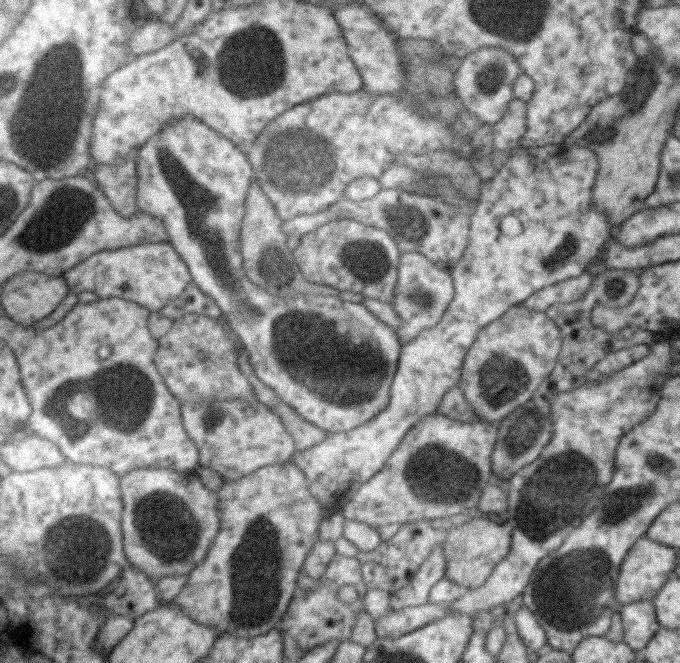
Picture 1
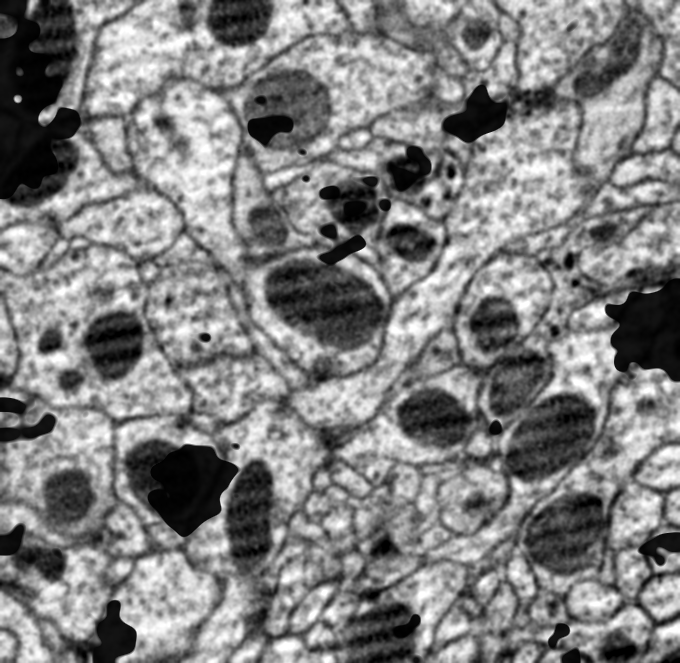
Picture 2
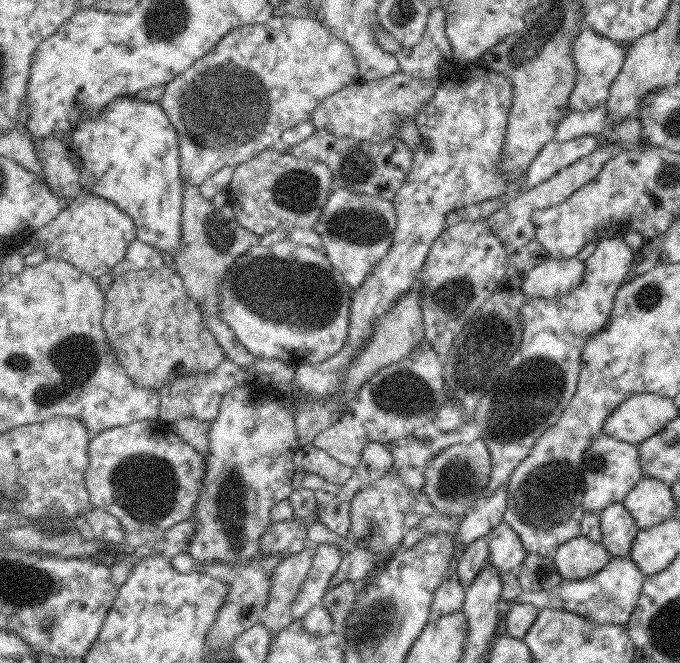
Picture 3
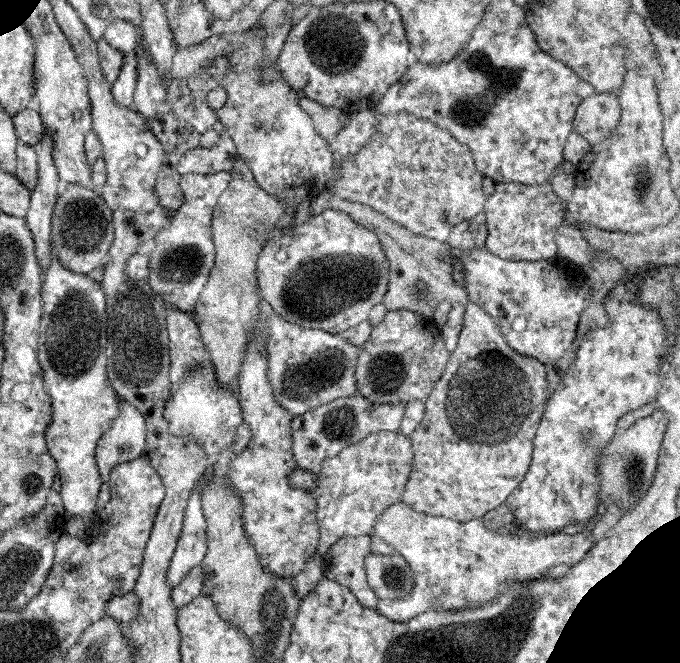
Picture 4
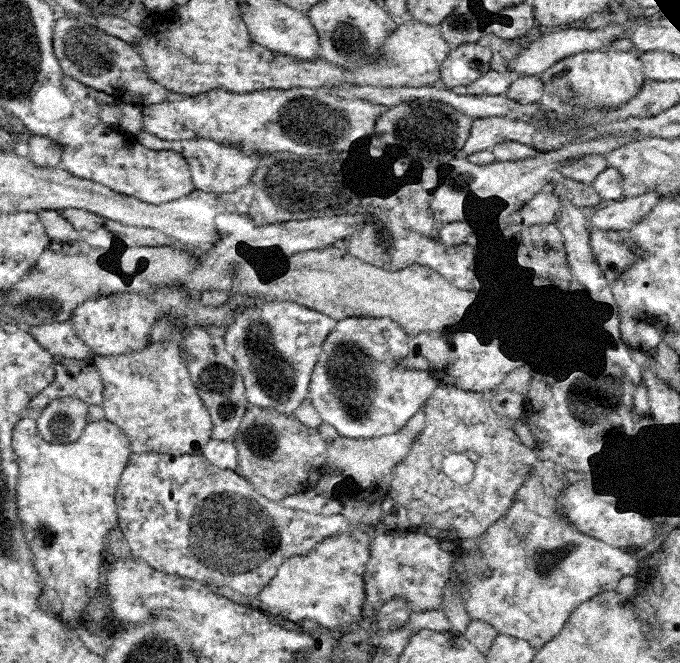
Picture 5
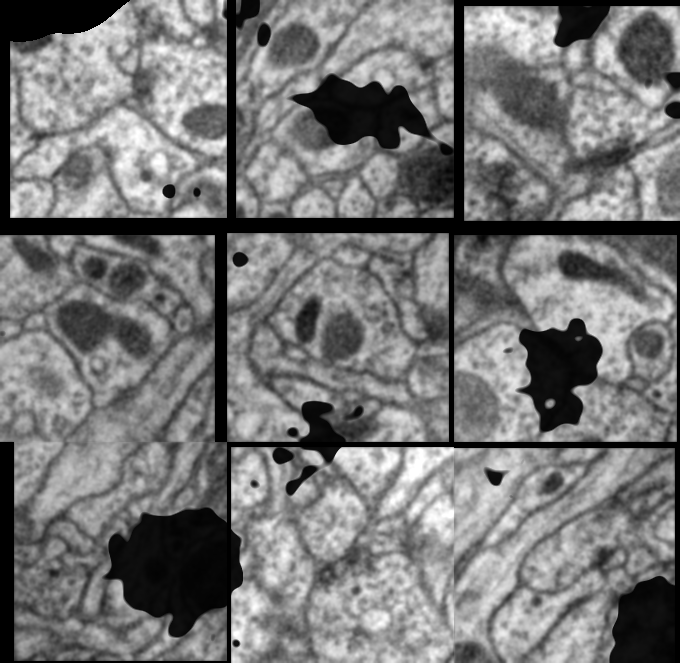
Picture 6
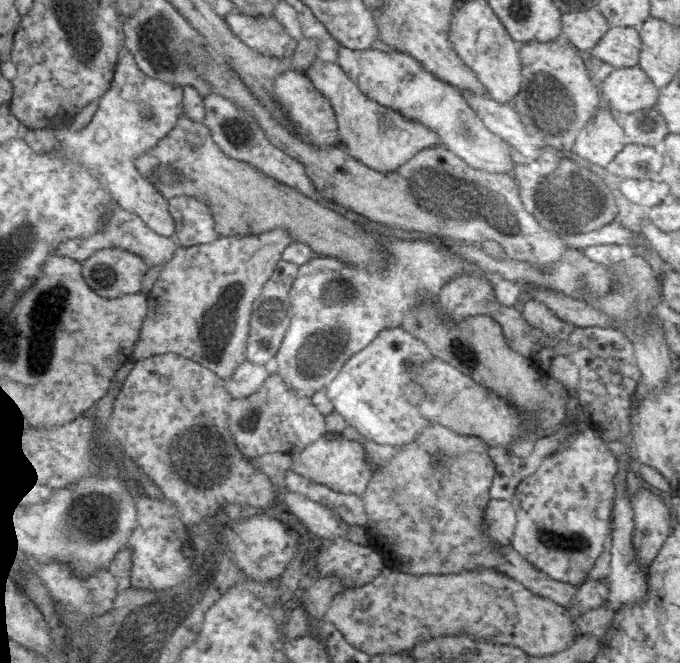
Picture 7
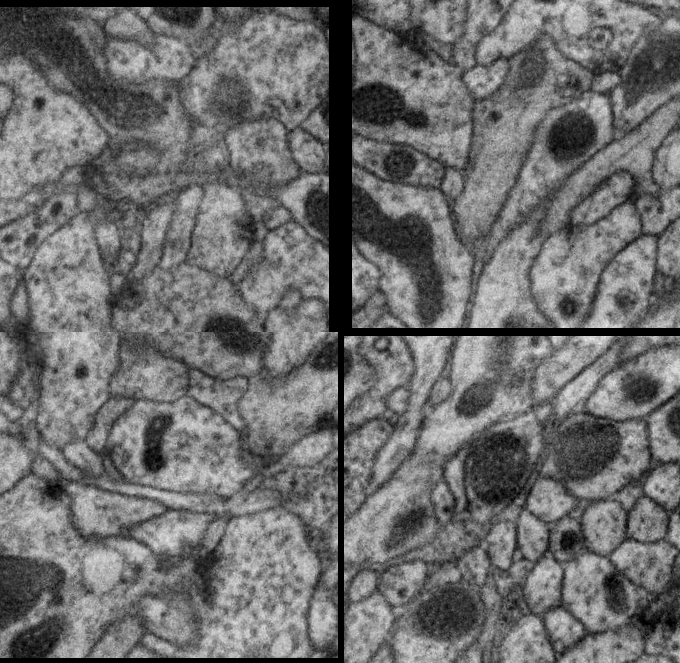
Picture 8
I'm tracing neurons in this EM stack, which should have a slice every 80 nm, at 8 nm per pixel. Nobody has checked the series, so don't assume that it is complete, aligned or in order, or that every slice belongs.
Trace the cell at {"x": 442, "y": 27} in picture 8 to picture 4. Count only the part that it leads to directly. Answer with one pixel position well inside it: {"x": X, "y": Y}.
{"x": 388, "y": 577}

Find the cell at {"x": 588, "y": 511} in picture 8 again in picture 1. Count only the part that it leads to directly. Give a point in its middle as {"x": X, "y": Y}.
{"x": 599, "y": 658}

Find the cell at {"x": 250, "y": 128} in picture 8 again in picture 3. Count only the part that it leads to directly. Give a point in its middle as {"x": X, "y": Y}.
{"x": 274, "y": 191}

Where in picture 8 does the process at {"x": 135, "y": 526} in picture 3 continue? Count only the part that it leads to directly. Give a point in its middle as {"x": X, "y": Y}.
{"x": 183, "y": 447}

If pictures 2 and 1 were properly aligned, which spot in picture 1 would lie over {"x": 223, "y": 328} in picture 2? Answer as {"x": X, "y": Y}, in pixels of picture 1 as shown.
{"x": 233, "y": 380}

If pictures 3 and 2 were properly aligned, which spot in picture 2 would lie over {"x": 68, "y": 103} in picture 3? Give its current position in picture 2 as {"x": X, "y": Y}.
{"x": 134, "y": 88}

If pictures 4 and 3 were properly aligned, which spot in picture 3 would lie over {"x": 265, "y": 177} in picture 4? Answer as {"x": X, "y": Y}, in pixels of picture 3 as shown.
{"x": 283, "y": 416}

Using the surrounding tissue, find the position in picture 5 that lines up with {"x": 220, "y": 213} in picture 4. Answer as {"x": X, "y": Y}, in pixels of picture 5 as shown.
{"x": 432, "y": 276}

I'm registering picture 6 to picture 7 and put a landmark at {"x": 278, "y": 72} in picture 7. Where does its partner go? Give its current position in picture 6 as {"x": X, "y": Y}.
{"x": 598, "y": 539}

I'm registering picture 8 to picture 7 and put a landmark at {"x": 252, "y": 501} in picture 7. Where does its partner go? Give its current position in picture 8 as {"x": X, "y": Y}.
{"x": 183, "y": 149}

